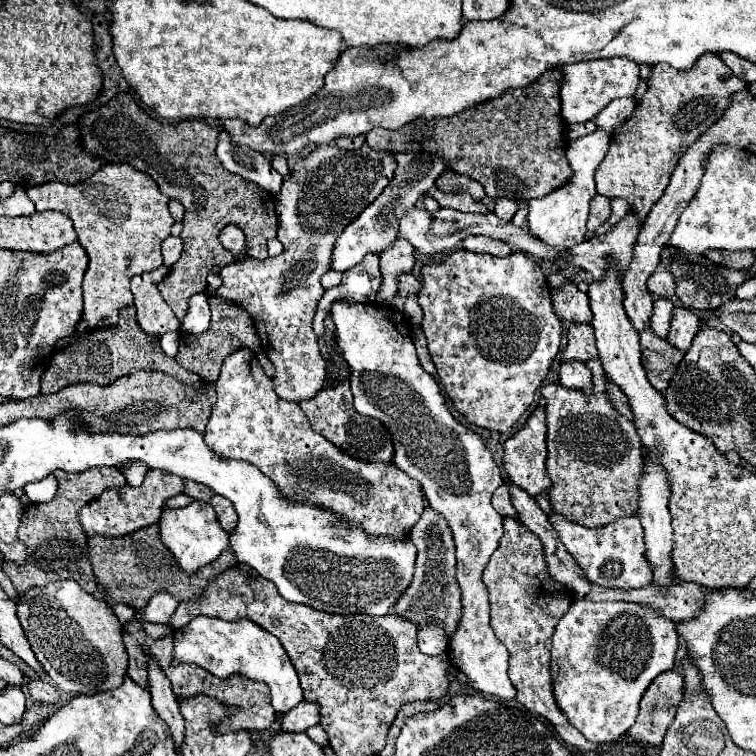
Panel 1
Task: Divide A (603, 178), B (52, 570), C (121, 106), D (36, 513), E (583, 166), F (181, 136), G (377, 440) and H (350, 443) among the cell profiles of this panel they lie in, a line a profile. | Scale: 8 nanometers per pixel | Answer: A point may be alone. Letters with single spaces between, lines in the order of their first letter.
A
B D
C F
E
G H

